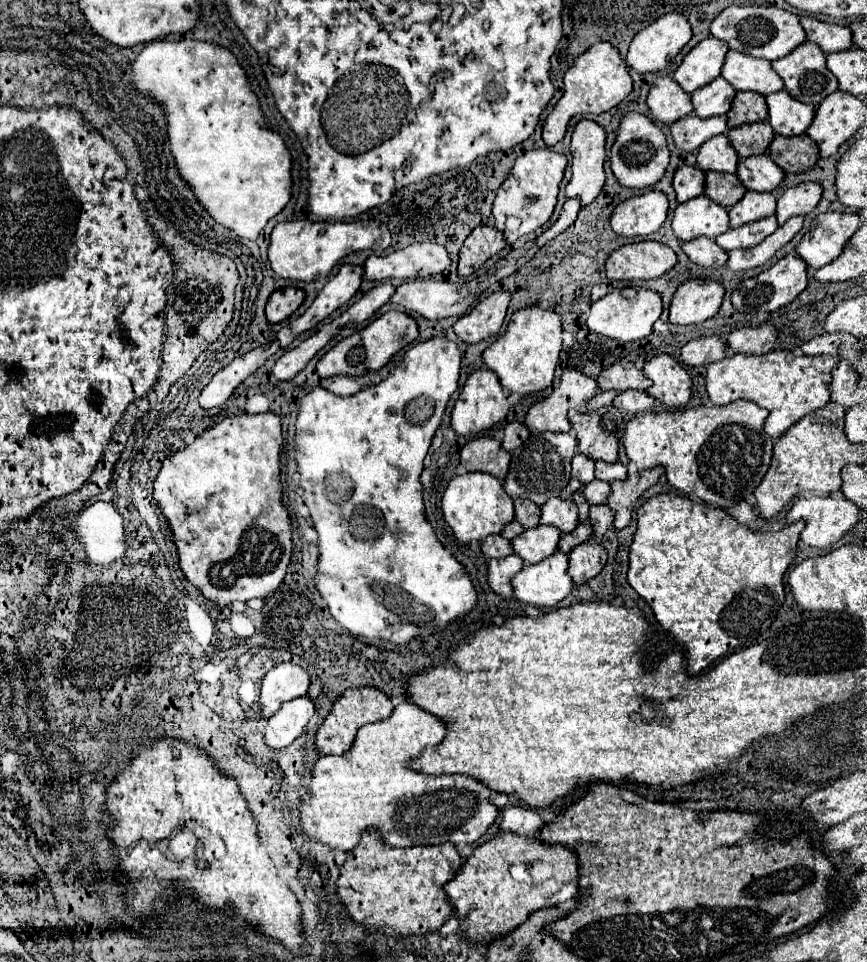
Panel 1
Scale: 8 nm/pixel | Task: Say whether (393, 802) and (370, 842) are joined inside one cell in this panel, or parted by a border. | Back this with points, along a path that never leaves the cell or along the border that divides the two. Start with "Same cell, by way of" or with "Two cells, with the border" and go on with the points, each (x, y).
Two cells, with the border (347, 853), (358, 845), (361, 835), (369, 829), (376, 830), (386, 846), (396, 848), (440, 845), (444, 842), (452, 842), (452, 844), (456, 845)

